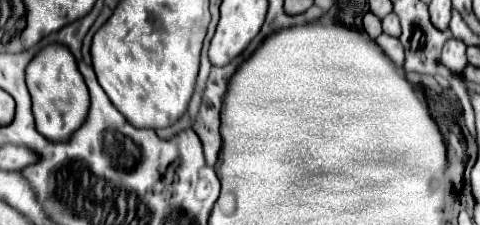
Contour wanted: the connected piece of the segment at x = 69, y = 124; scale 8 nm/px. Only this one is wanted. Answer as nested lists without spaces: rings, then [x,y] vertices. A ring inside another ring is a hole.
[[[59,43],[43,47],[27,65],[25,81],[33,101],[33,115],[39,133],[53,141],[67,141],[67,137],[71,137],[87,117],[87,85],[71,51]]]

